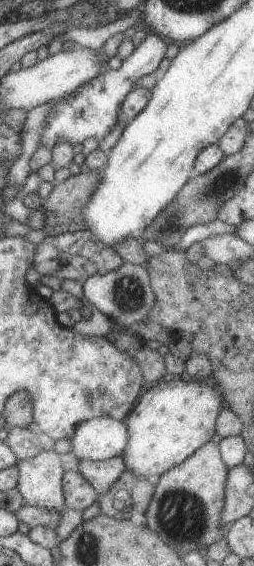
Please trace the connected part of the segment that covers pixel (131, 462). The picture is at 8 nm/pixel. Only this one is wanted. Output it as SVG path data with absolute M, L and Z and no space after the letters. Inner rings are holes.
M166 377L158 383L146 386L124 421L128 438L120 456L123 458L125 469L140 478L155 481L163 472L180 464L198 447L209 441L215 432L217 414L223 406L217 386L209 381L187 377Z

